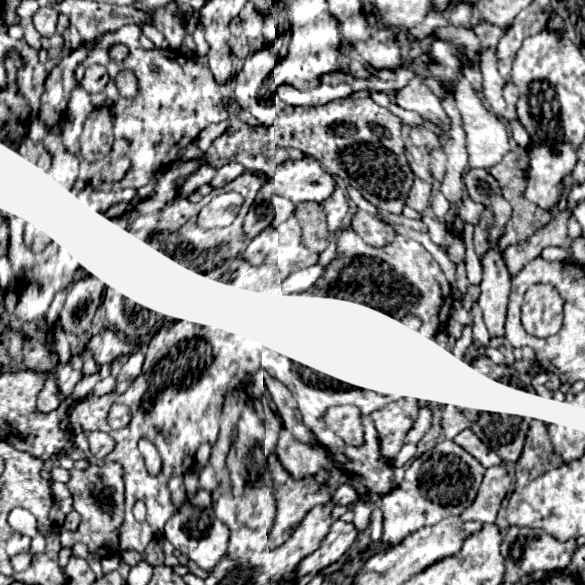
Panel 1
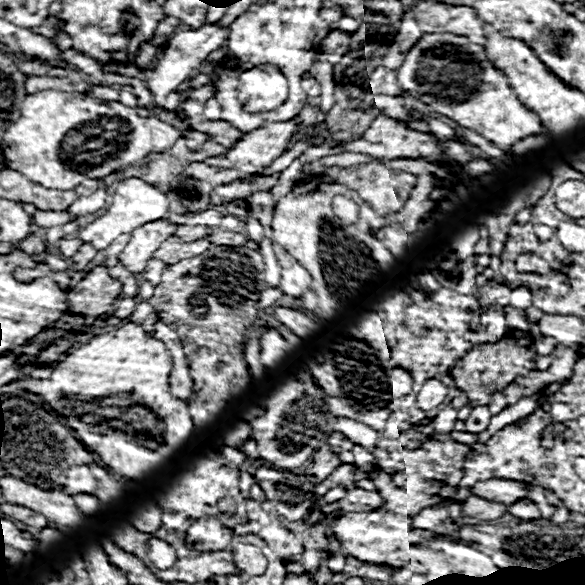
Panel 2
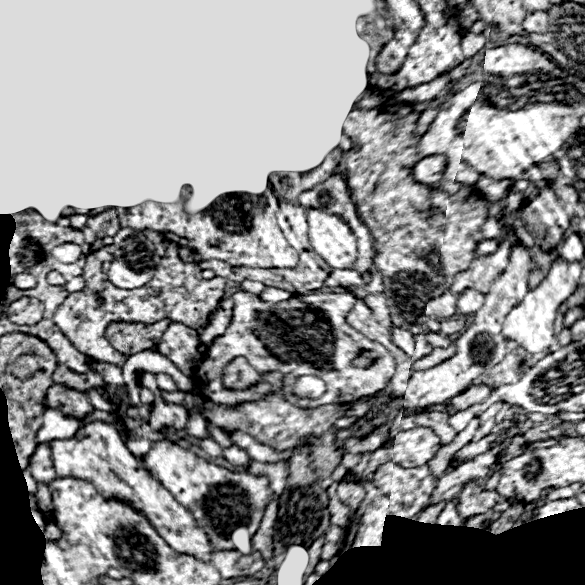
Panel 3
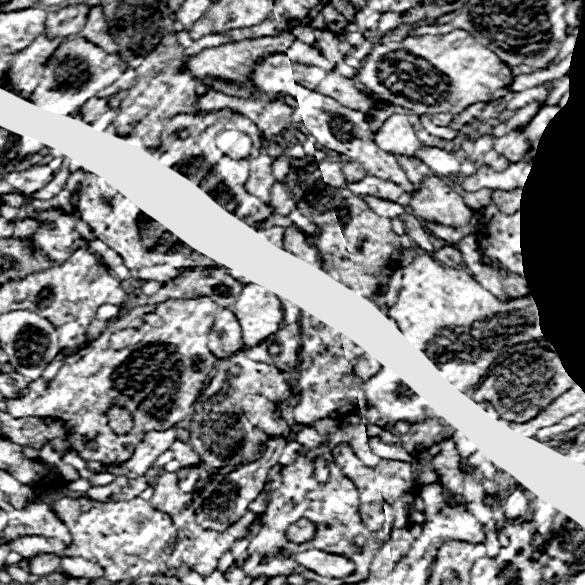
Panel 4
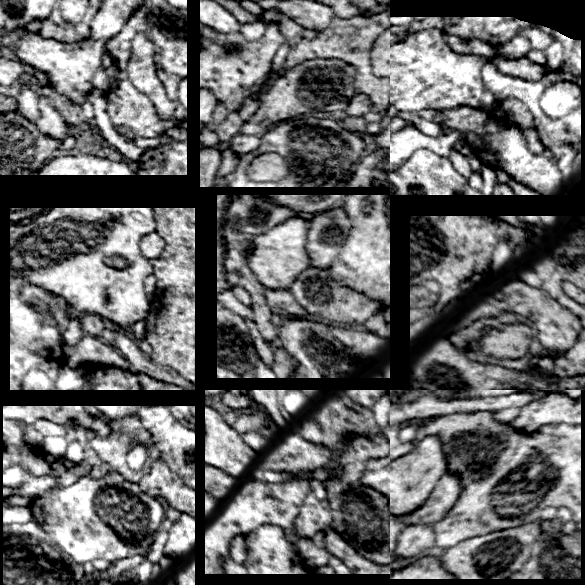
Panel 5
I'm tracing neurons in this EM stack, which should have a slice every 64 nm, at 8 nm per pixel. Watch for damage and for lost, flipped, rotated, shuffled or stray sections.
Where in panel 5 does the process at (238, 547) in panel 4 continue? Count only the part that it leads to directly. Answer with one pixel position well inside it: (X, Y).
(294, 32)

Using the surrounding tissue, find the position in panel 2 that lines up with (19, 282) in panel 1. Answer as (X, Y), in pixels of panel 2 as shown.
(288, 567)

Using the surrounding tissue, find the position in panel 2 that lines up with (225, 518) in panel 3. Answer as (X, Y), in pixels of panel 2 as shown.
(454, 66)

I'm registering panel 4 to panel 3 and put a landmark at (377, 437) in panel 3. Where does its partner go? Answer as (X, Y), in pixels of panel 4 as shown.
(225, 56)

